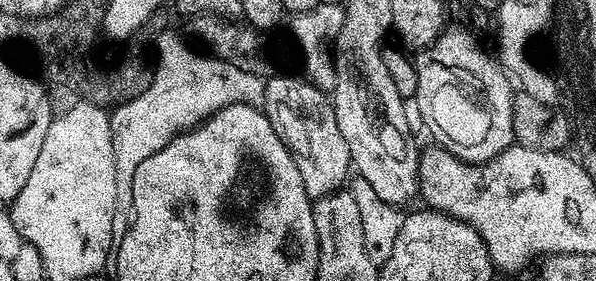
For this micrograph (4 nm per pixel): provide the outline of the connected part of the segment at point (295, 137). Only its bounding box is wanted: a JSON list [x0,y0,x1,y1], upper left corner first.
[263,75,351,199]

